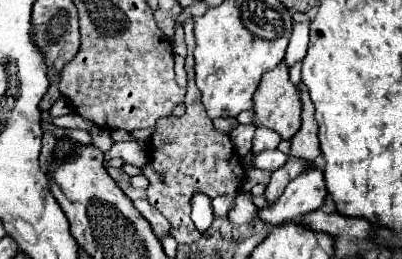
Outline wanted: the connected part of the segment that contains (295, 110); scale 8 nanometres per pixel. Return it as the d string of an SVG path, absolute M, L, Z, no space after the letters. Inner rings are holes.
M281 61L275 69L263 73L261 83L253 95L253 125L277 131L283 141L289 141L299 131L299 93L295 91L295 85L289 81L289 67L285 61Z

